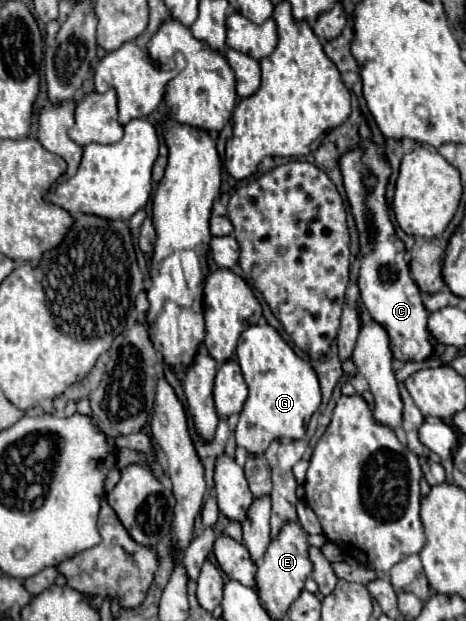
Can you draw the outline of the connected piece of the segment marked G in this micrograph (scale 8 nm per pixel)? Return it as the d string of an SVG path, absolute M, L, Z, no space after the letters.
M248 325L240 335L236 357L248 383L248 399L236 425L236 443L252 455L268 449L270 441L280 437L300 439L310 415L320 407L320 385L308 361L300 359L294 349L280 337L272 325Z

